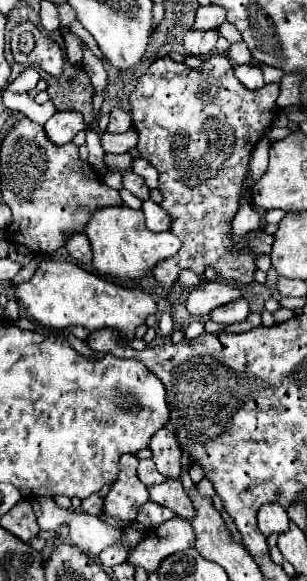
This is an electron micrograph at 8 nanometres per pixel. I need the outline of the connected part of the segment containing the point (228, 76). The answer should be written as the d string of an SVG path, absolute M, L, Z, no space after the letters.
M221 54L211 56L197 70L189 70L183 62L175 62L169 56L163 56L149 66L149 70L139 78L135 90L131 92L133 128L139 132L137 150L157 168L159 190L163 194L161 206L167 208L173 216L173 234L181 238L179 252L165 258L153 268L153 276L165 288L165 292L171 290L181 270L193 270L201 276L207 268L215 268L217 274L225 280L233 280L237 284L255 282L255 260L257 256L271 252L275 238L259 228L243 236L249 252L239 252L231 242L231 220L239 210L241 198L247 198L253 204L253 186L247 184L249 160L255 144L261 140L263 132L271 128L279 114L279 106L275 102L277 94L277 84L267 84L261 90L245 88L235 78L231 60Z

